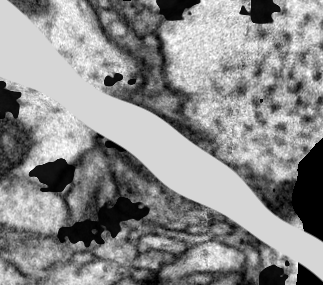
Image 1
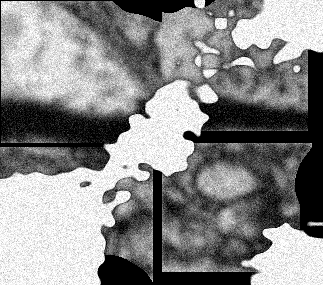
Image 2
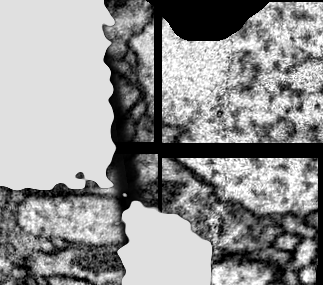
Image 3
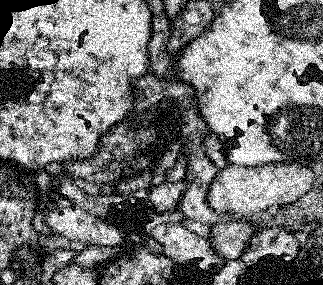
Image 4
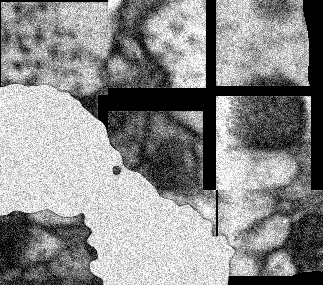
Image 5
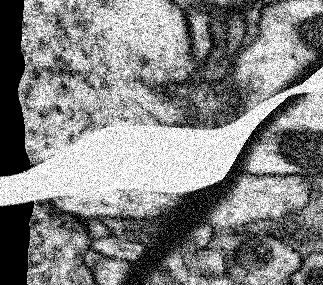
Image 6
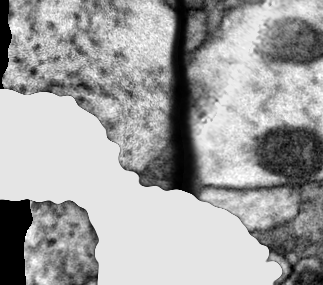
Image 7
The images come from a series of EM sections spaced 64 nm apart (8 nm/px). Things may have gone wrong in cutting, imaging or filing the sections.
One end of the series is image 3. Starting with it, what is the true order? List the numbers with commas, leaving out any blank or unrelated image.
3, 2, 5, 1, 4, 7, 6

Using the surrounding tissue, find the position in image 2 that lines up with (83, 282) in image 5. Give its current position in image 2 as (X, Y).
(191, 260)

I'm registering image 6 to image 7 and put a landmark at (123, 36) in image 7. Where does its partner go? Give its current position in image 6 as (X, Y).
(108, 17)

